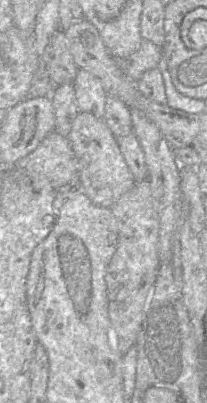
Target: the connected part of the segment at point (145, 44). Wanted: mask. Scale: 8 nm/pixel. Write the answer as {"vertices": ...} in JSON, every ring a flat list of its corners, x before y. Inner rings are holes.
{"vertices":[[142,39,137,51,118,62,127,77,133,82,137,82,146,71,158,67,161,57,161,47,149,40]]}

